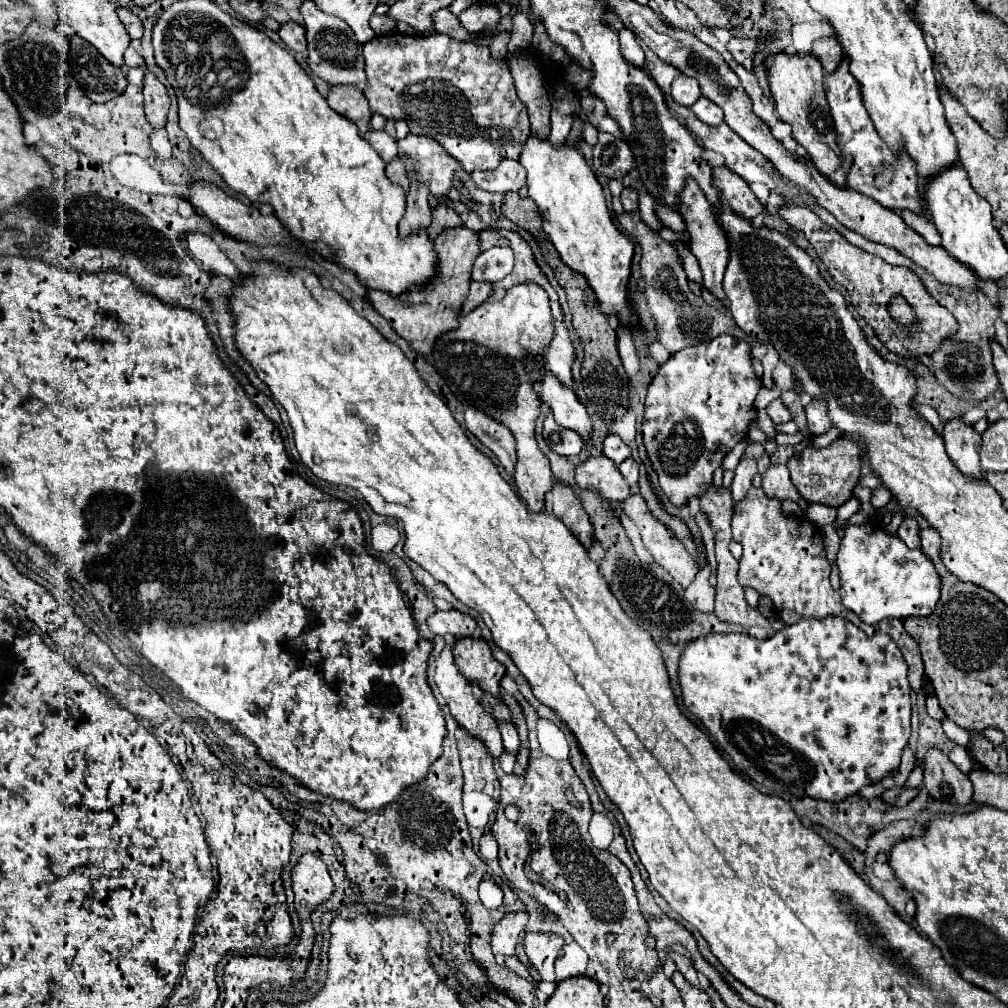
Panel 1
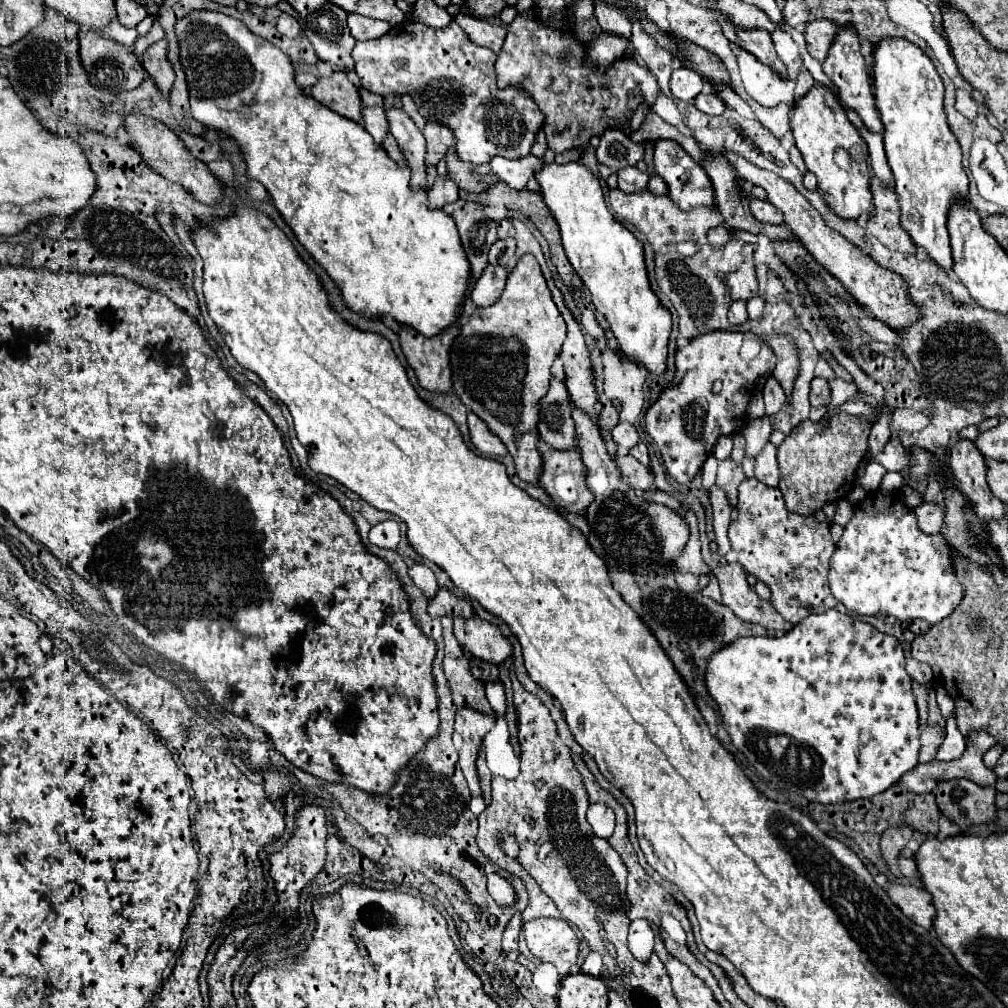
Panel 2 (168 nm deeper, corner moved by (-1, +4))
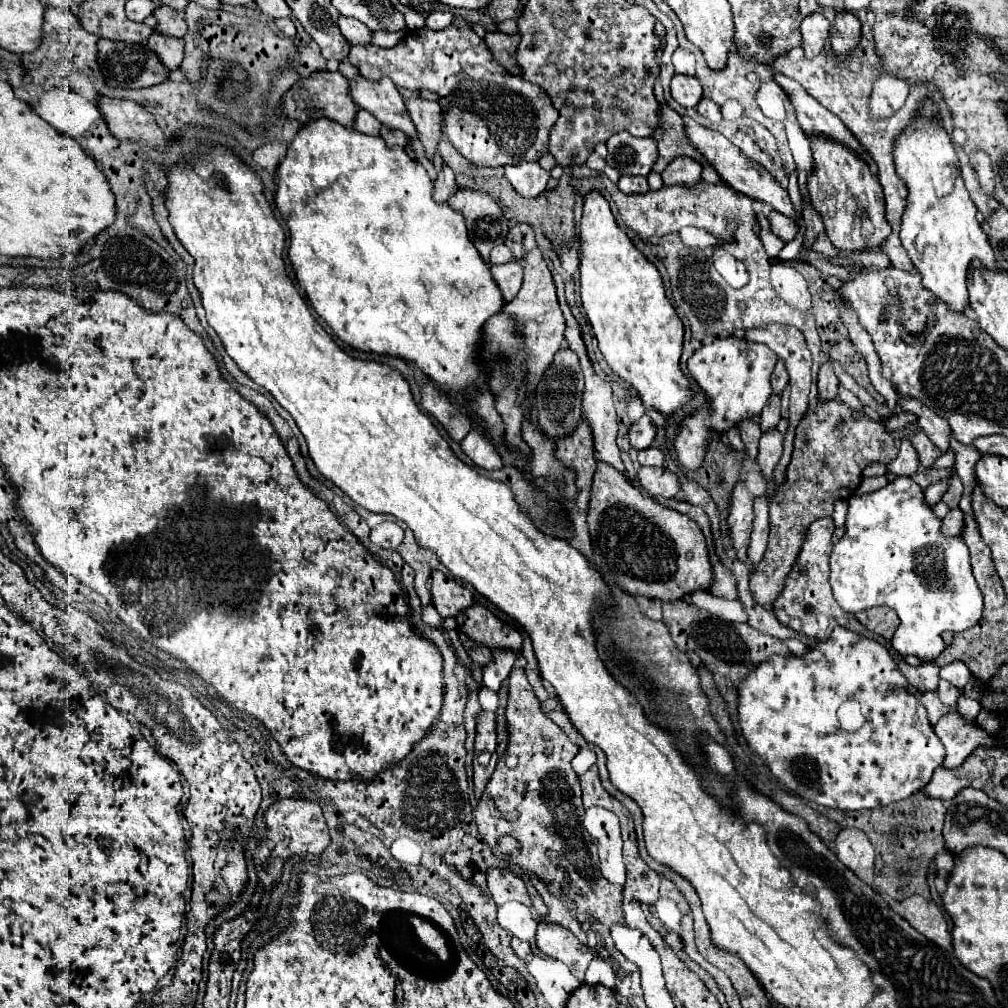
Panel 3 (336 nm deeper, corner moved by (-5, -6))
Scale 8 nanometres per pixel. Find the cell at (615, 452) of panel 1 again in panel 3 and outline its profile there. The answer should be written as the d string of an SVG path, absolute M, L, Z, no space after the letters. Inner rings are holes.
M641 416L629 430L629 442L631 446L635 446L637 450L645 450L653 444L655 438L655 424L651 422L649 416Z

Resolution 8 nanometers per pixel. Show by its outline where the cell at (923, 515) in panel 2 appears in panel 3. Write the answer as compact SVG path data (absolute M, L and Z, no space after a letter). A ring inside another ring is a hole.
M953 508L953 510L949 510L949 514L943 518L943 534L945 536L959 536L961 532L963 532L963 526L965 526L965 522L963 522L963 512L959 510L959 508Z

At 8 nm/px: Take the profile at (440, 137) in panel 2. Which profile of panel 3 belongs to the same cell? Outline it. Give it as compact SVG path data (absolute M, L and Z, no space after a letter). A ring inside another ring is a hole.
M421 96L405 98L407 114L413 120L417 128L417 136L425 146L425 154L429 160L433 160L433 154L437 150L439 138L441 138L441 106L433 100L425 100Z

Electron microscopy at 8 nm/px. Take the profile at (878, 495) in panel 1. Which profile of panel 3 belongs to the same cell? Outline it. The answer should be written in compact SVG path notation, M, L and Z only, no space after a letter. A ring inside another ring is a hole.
M945 478L945 480L939 480L939 482L931 484L931 486L925 490L927 502L929 502L929 504L937 504L937 502L943 498L943 494L947 492L947 488L949 488L949 482L951 482L951 478Z

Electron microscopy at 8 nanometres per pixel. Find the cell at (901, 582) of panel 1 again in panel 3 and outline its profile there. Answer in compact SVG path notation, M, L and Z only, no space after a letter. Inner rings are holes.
M895 478L881 490L849 498L845 536L835 544L831 554L831 588L839 606L851 614L873 606L893 608L901 620L891 642L893 648L903 656L913 654L921 662L931 662L945 650L941 640L945 630L963 632L975 626L983 612L983 596L971 574L965 540L961 536L943 536L941 518L933 514L931 506L925 502L923 488L911 478Z

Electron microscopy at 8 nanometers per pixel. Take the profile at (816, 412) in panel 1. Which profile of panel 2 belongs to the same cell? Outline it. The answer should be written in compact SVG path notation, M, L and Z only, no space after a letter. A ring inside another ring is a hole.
M813 378L809 402L811 402L811 408L825 408L831 402L831 388L827 378Z

